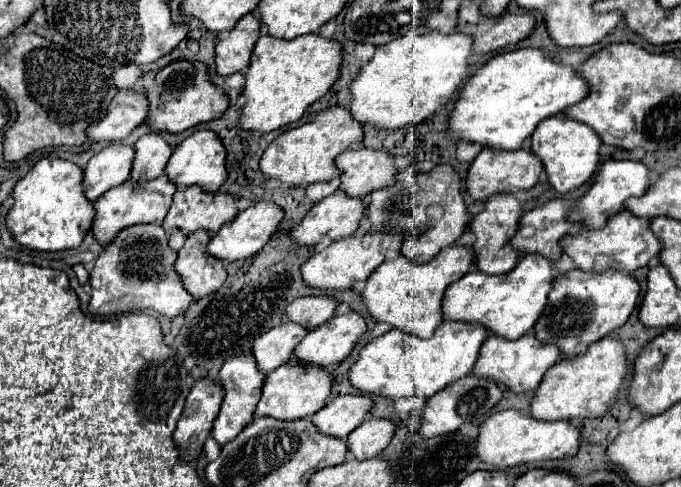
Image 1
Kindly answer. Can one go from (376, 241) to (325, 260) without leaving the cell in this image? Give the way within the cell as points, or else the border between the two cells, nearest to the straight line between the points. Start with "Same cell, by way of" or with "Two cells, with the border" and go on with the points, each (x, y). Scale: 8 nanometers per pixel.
Same cell, by way of (367, 253)

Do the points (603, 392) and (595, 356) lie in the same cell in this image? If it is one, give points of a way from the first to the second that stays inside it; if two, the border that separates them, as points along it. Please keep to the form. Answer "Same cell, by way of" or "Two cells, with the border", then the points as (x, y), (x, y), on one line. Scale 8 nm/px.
Same cell, by way of (595, 388)

